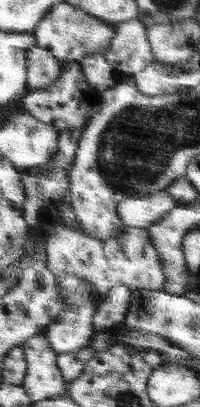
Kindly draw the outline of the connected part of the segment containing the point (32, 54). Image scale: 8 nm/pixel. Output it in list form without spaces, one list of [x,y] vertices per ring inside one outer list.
[[[34,46],[28,48],[25,55],[28,88],[34,91],[48,89],[48,85],[60,77],[62,63],[49,50]]]

